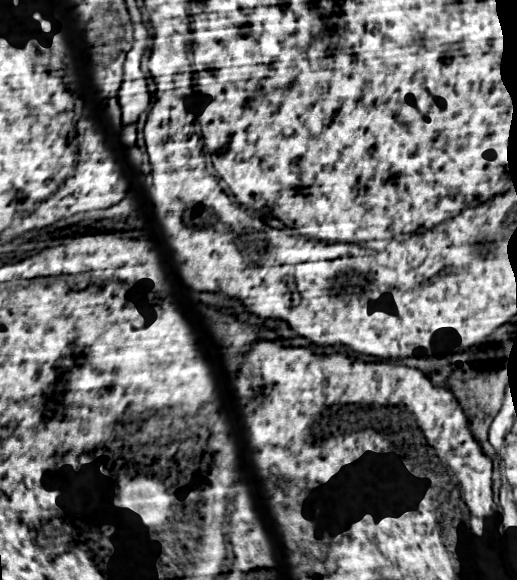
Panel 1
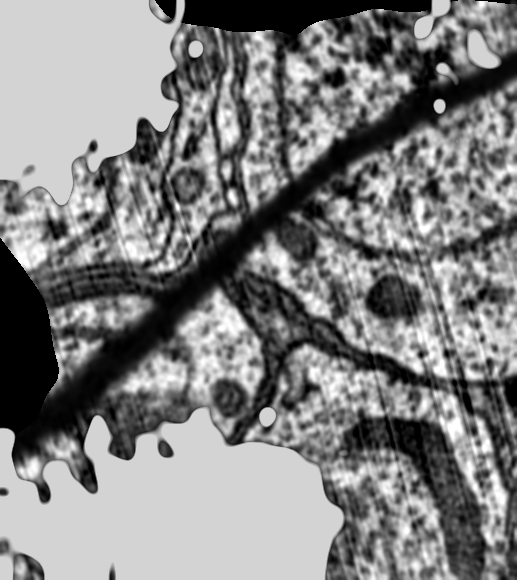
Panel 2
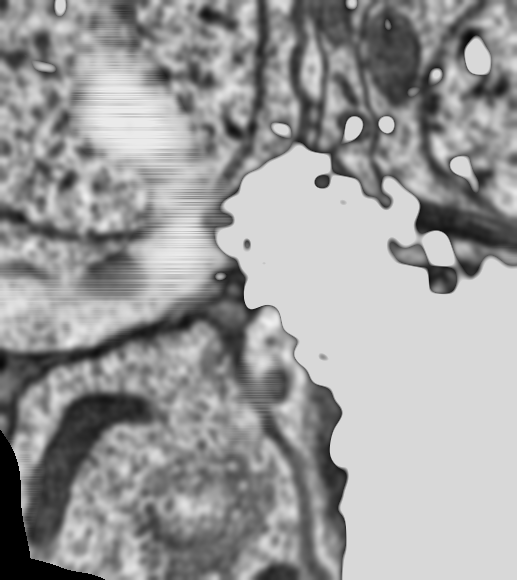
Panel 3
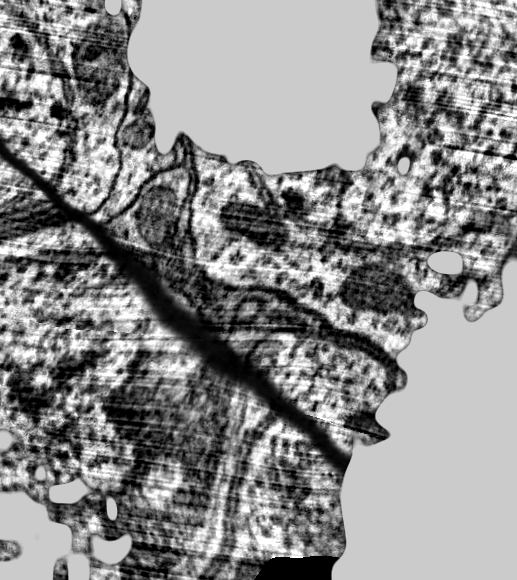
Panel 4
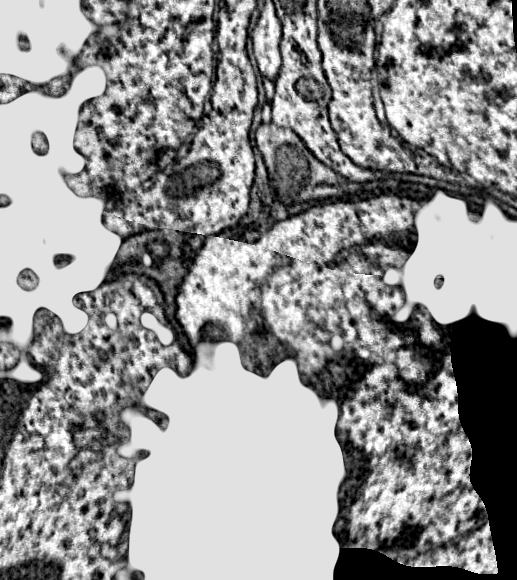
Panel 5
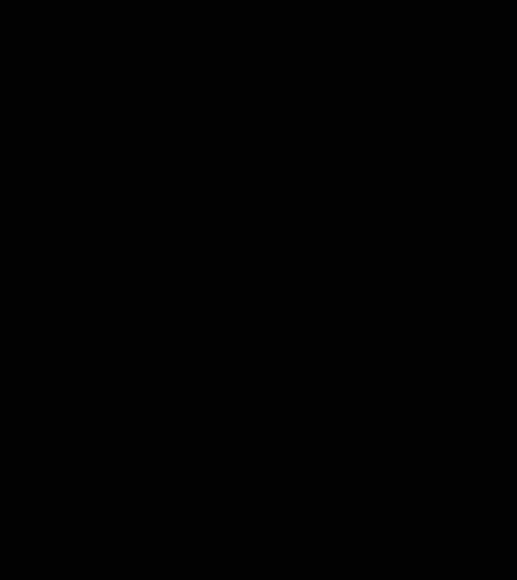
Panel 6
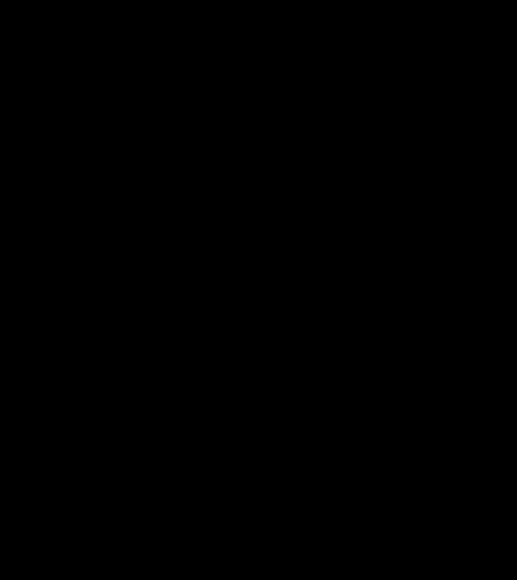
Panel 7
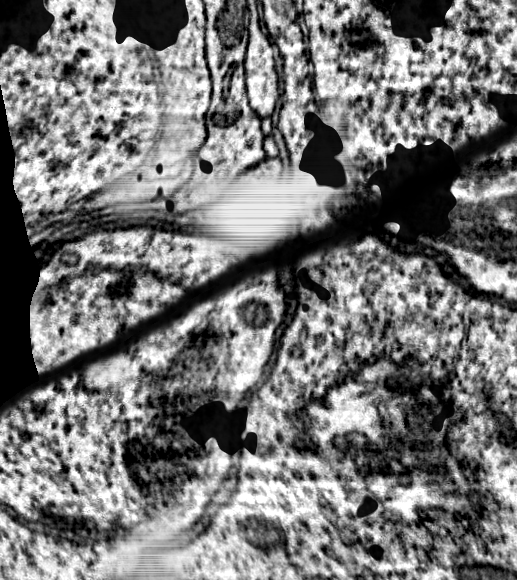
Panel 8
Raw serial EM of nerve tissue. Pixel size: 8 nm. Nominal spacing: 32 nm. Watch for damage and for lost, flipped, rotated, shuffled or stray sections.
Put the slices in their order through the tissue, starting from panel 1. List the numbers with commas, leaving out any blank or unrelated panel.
1, 2, 3, 4, 5, 8

